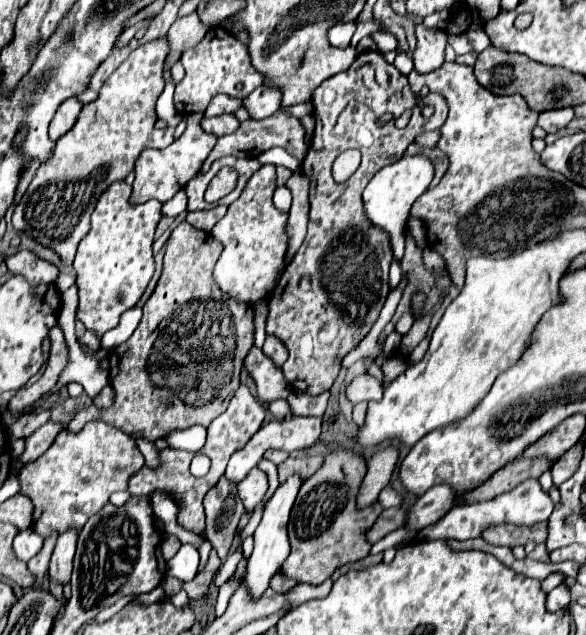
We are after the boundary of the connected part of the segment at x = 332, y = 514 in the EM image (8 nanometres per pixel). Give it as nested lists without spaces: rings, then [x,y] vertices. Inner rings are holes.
[[[333,450],[327,454],[323,466],[303,482],[299,496],[295,500],[295,506],[291,510],[291,520],[289,520],[289,542],[291,542],[291,554],[287,556],[283,564],[283,572],[289,578],[295,578],[299,582],[319,582],[327,580],[339,566],[347,562],[357,562],[365,558],[371,550],[371,544],[367,542],[365,534],[367,530],[375,524],[379,514],[383,512],[381,504],[375,502],[367,508],[357,508],[357,492],[365,476],[365,456],[353,450]]]

